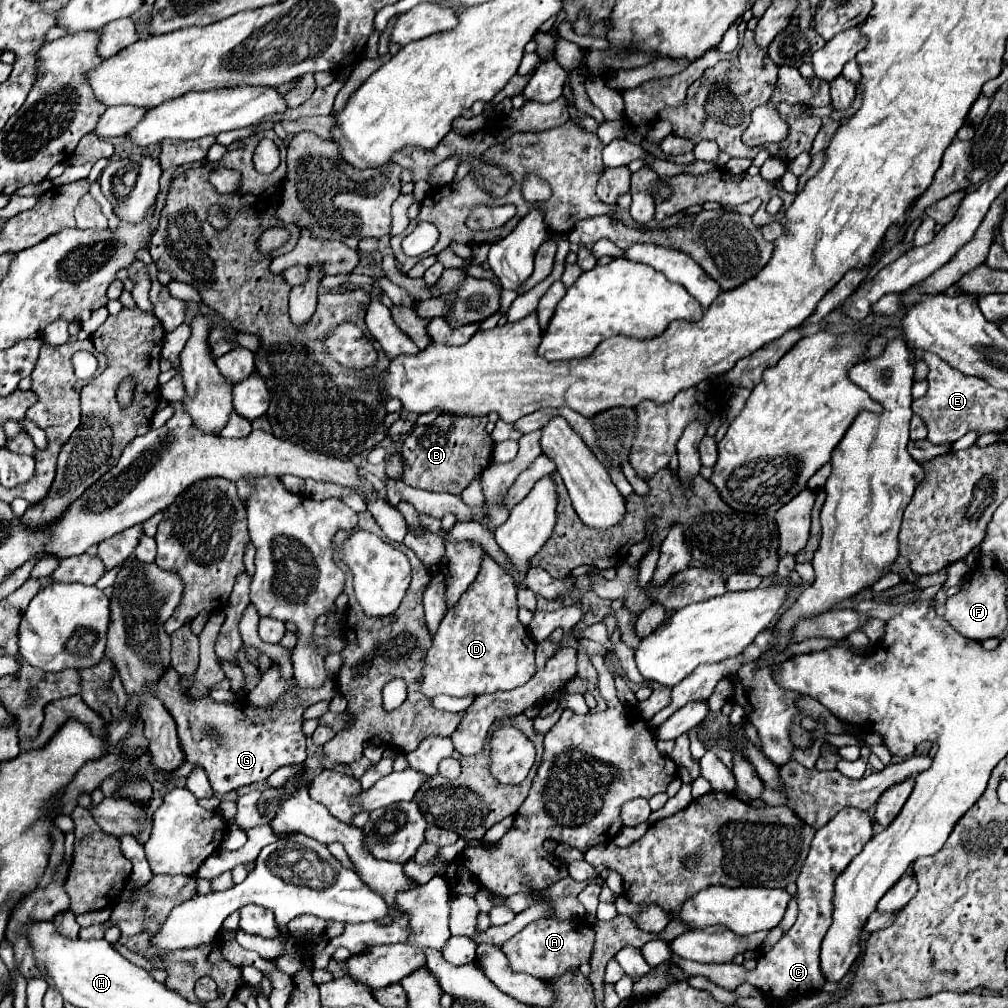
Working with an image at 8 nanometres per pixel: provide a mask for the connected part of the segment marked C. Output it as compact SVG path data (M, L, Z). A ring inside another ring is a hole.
M843 809L825 827L817 829L817 833L811 841L809 855L797 877L799 917L797 917L795 925L775 943L775 947L757 959L757 967L753 971L747 971L743 965L735 965L735 963L703 965L703 963L695 963L695 961L685 961L685 959L673 955L669 951L669 943L661 941L661 939L649 941L641 947L645 961L651 967L657 967L659 963L669 961L669 963L677 965L689 977L695 977L695 975L709 977L711 983L715 983L727 991L735 991L741 983L751 983L765 995L795 997L795 995L807 995L807 993L817 991L825 983L823 975L819 971L819 947L821 947L821 941L823 941L827 929L831 927L835 879L847 869L847 865L853 861L853 857L861 853L863 845L871 837L873 837L871 819L869 819L867 811L859 811L859 809Z

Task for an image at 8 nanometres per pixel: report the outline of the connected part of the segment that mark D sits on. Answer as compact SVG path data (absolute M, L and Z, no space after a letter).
M483 553L483 563L477 579L461 595L459 603L443 617L443 623L439 625L433 637L433 645L425 655L421 693L429 699L441 693L451 697L469 697L469 695L479 697L485 693L511 691L515 687L525 685L537 671L535 663L537 643L530 633L527 633L525 625L517 619L517 609L519 609L517 587L513 577L505 569L501 569L491 555Z

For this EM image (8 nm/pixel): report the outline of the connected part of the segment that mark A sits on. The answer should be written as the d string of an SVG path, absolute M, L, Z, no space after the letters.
M533 921L519 935L507 941L501 951L507 955L513 971L523 971L537 979L551 979L569 969L577 969L583 961L589 961L593 941L595 931L587 921Z

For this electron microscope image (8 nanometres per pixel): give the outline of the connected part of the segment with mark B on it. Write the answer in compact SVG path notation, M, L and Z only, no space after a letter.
M451 413L439 415L431 425L417 425L407 435L401 449L405 461L403 481L409 487L425 491L447 491L453 495L461 495L461 491L491 463L495 443L485 431L485 425L487 417L459 417Z

